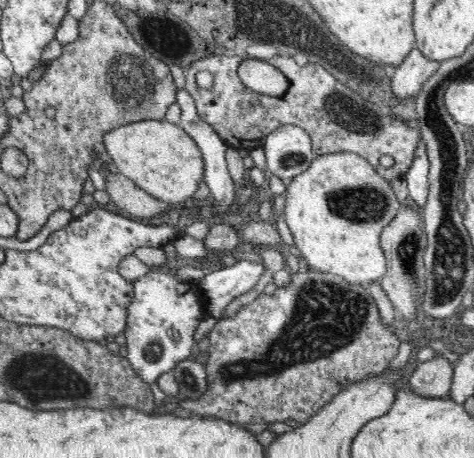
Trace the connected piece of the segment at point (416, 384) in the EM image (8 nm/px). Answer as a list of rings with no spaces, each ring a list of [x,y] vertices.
[[[436,358],[430,362],[418,362],[414,366],[410,380],[410,390],[414,396],[424,400],[444,400],[450,396],[454,386],[454,368],[446,358]]]

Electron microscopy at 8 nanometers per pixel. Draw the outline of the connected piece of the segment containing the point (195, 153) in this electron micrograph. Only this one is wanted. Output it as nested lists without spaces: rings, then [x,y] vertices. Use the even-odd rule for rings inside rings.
[[[168,120],[130,122],[108,132],[104,136],[104,144],[122,176],[130,178],[140,190],[172,204],[174,208],[186,208],[190,200],[194,202],[196,194],[206,182],[206,162],[200,146],[184,128],[170,124]]]

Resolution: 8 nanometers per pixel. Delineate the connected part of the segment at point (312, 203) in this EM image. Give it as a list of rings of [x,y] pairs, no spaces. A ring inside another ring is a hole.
[[[338,152],[316,156],[310,170],[290,182],[292,186],[286,190],[286,222],[310,270],[338,276],[342,282],[366,290],[382,284],[388,274],[382,232],[404,208],[390,180],[384,180],[366,158]]]

